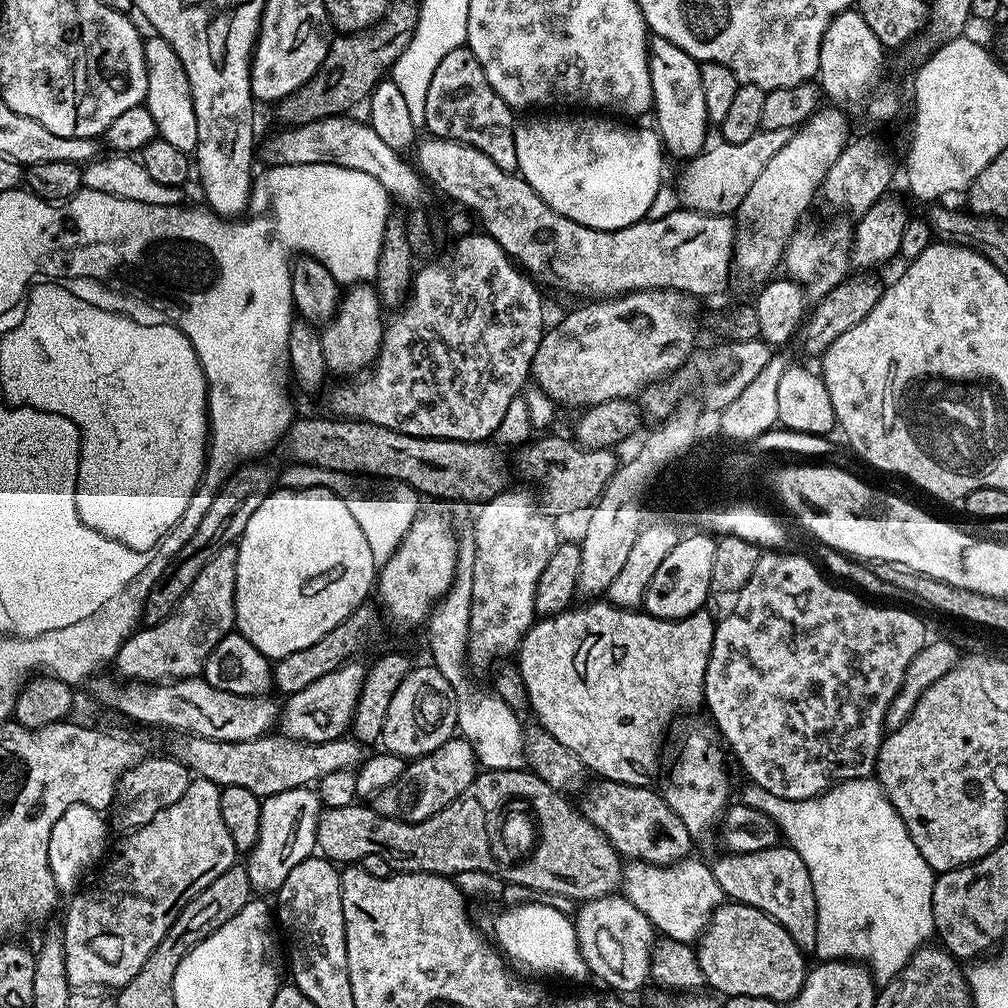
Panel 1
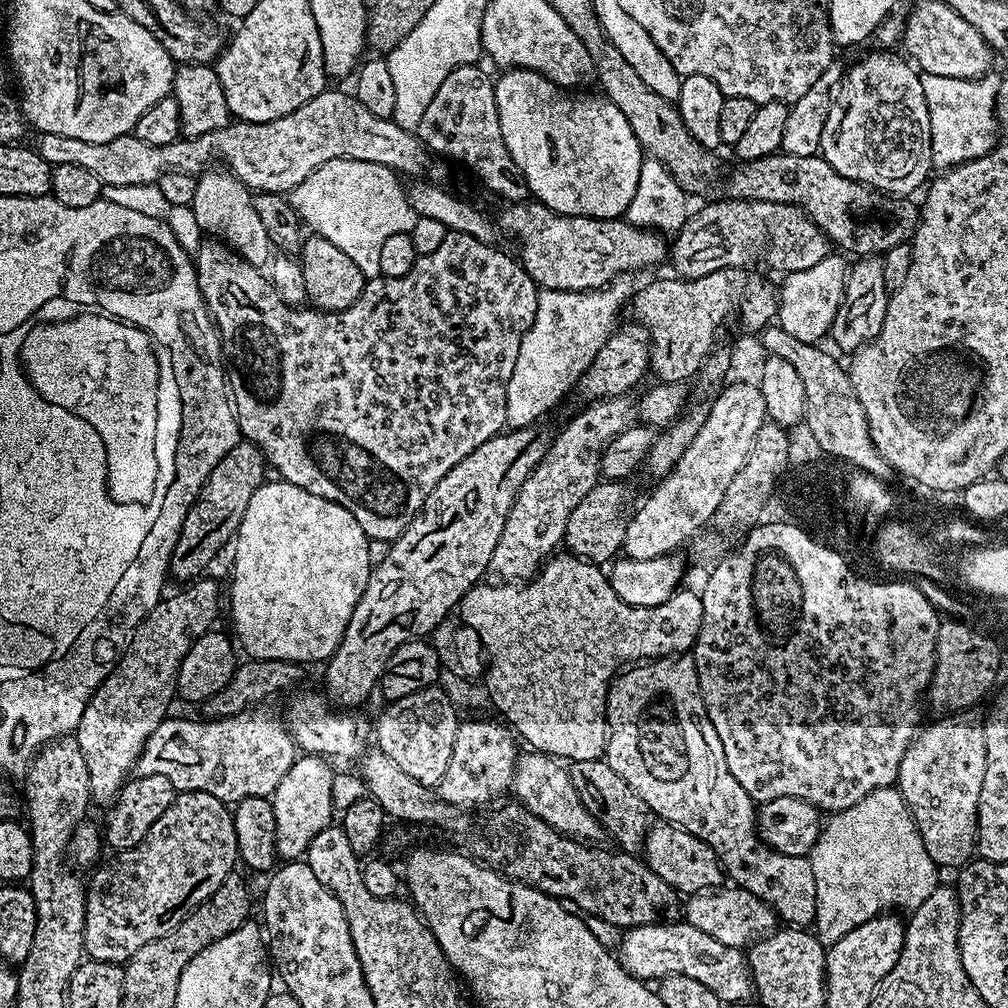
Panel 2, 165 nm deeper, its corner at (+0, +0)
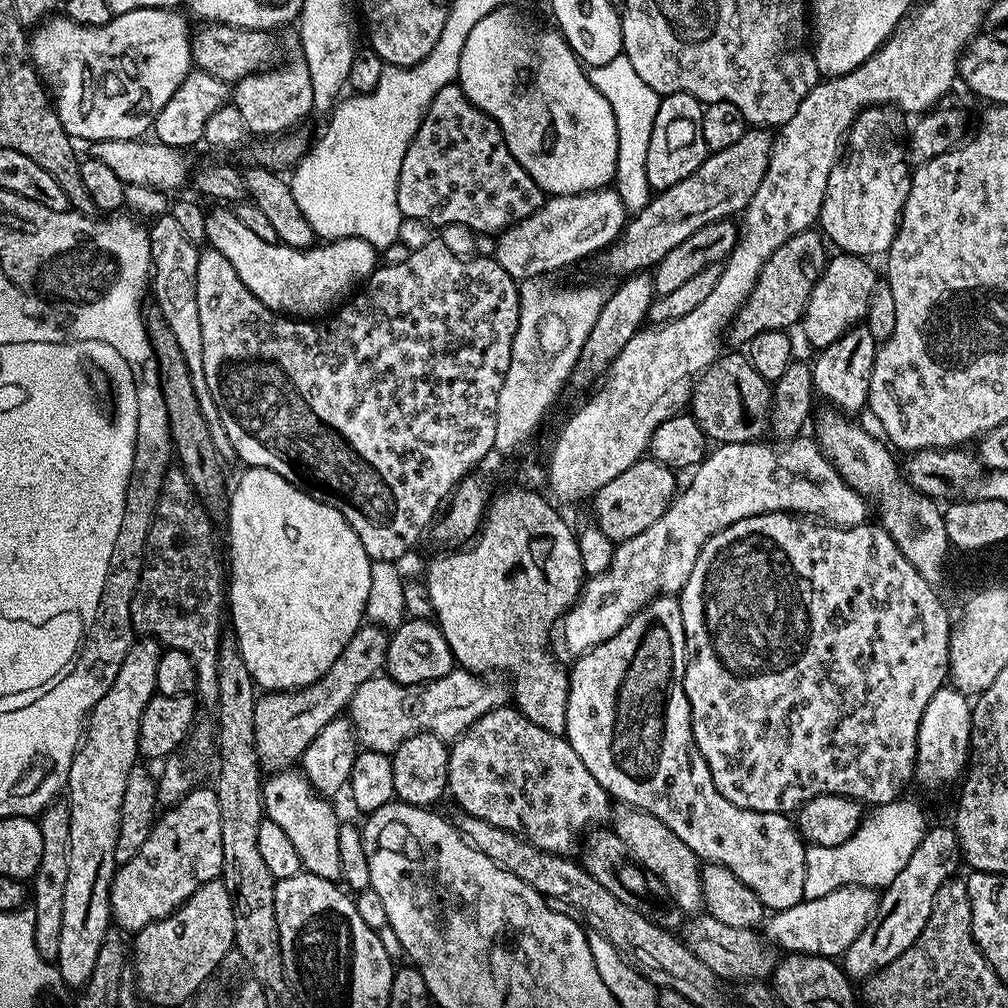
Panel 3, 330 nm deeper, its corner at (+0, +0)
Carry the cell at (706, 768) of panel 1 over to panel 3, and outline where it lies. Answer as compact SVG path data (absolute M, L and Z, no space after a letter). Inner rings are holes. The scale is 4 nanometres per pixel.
M658 596L649 604L645 604L634 614L634 618L630 618L630 622L626 622L626 626L622 626L622 630L618 630L618 634L614 634L614 638L594 646L586 655L580 656L571 665L568 677L566 714L562 721L563 735L566 737L569 746L574 750L574 754L578 754L578 758L582 758L582 766L586 766L586 770L590 770L590 774L594 774L594 778L598 778L598 782L608 791L608 795L613 801L620 800L616 802L629 808L638 808L641 812L648 812L654 818L658 818L666 827L674 830L674 834L678 834L678 838L682 838L682 842L686 842L686 846L690 846L690 850L694 850L694 854L701 861L726 866L726 870L730 870L730 874L734 874L734 878L746 882L746 886L750 886L750 890L754 890L754 894L764 904L765 909L781 912L790 906L798 906L798 902L805 899L806 854L808 853L805 841L795 823L785 813L746 810L726 802L726 798L722 798L722 794L718 794L718 790L714 786L714 778L694 742L690 702L684 693L685 650L686 642L684 641L679 599L676 596Z

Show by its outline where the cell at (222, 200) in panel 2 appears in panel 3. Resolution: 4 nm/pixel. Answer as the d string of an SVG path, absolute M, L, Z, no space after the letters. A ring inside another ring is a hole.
M231 207L213 208L216 209L206 215L207 243L218 250L222 258L229 260L238 278L246 282L250 294L254 294L254 298L258 298L273 312L293 318L323 317L343 305L353 295L352 287L356 283L359 285L368 281L378 267L378 249L365 240L334 240L307 250L291 248L279 242L271 244L262 242L258 234L253 234L244 223L238 222Z

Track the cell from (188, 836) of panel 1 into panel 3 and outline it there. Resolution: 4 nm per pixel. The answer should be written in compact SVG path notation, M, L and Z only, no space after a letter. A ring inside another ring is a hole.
M197 786L181 796L167 809L164 817L152 825L148 841L144 843L142 854L119 865L112 877L112 887L108 889L108 907L111 919L121 928L121 933L141 932L148 924L166 918L185 904L201 884L217 879L222 868L222 817L219 814L219 800L211 787Z

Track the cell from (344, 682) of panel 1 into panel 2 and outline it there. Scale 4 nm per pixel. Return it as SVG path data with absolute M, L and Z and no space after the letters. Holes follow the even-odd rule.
M529 426L526 428L513 428L505 430L499 436L491 436L486 442L482 442L482 446L478 446L470 455L462 462L458 462L458 466L454 466L444 475L442 482L438 482L438 486L434 486L434 490L430 490L430 494L426 498L426 502L420 508L420 513L408 523L408 528L403 532L397 540L388 544L388 553L386 558L382 558L382 562L373 567L366 590L362 594L362 598L354 606L354 614L350 618L350 622L346 626L344 636L340 640L340 644L332 653L327 661L328 673L324 676L324 684L328 687L326 696L333 705L339 706L344 710L352 710L367 698L371 692L377 691L380 675L386 666L386 662L390 658L390 654L394 654L394 650L398 650L398 646L402 646L408 640L419 640L421 638L431 637L435 628L444 620L449 619L448 612L459 605L460 599L463 598L470 589L476 587L485 579L486 573L490 569L490 558L494 558L494 546L498 546L498 538L502 538L502 526L506 526L506 518L510 514L510 510L514 506L514 498L518 494L518 490L522 486L522 482L526 482L526 478L530 478L530 474L535 470L537 464L542 462L542 458L546 454L550 443L550 432L541 426Z

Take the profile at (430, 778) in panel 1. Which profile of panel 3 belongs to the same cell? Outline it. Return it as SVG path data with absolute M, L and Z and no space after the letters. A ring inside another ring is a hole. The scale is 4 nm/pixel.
M505 706L496 708L493 712L487 712L482 718L478 718L478 722L474 722L461 736L451 741L450 750L447 749L448 757L448 790L447 795L453 796L468 816L477 816L480 820L493 824L494 826L506 830L507 832L515 832L518 836L523 836L528 843L534 845L535 848L542 849L543 852L553 852L555 854L568 854L572 848L572 836L576 836L583 830L587 824L596 824L592 826L604 826L610 820L610 797L608 791L598 782L598 778L594 778L594 774L590 774L590 770L586 770L586 766L582 766L582 758L578 758L578 754L574 754L574 750L569 746L567 739L563 735L557 734L555 731L542 727L532 720L527 720L520 711L515 707Z

